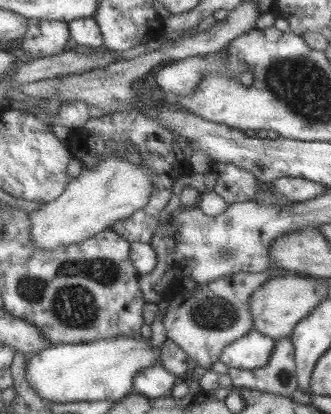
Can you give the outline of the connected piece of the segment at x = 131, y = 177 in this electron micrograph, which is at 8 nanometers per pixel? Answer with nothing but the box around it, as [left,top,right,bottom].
[30,157,156,252]

